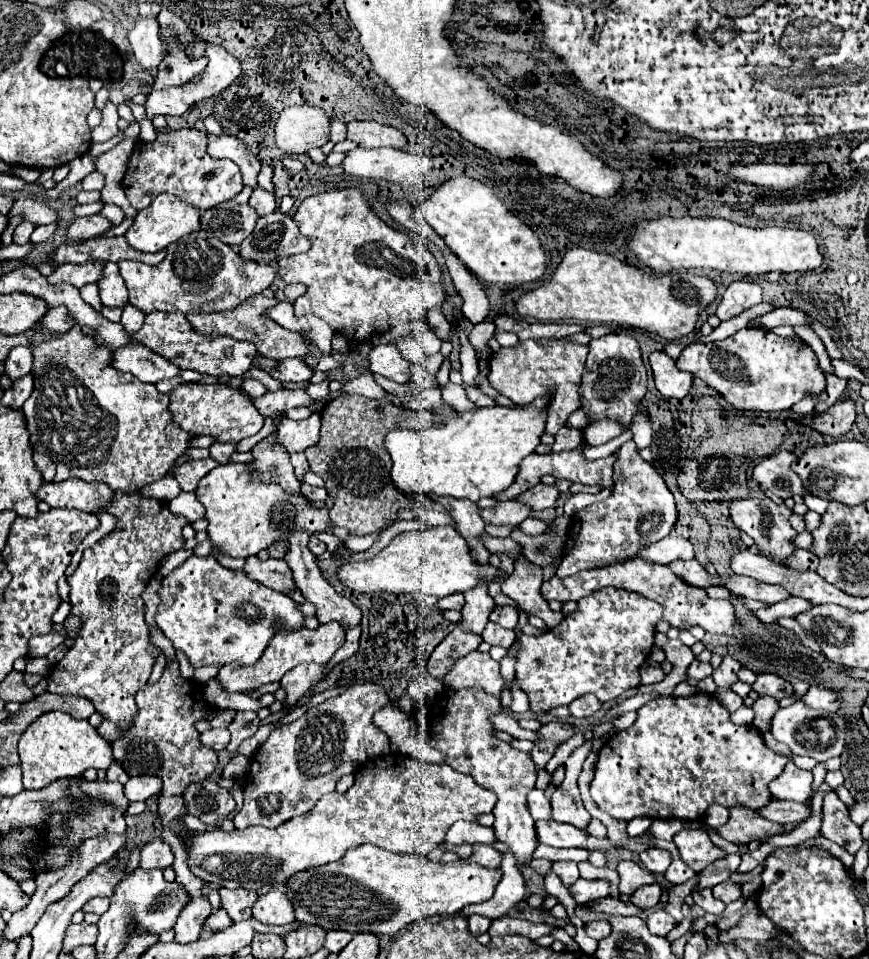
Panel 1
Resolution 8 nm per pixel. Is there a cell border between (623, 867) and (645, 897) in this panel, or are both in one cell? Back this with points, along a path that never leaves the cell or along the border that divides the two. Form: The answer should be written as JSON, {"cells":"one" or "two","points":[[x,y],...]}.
{"cells":"two","points":[[630,896],[634,895],[634,892],[637,892],[641,887],[646,887],[647,885],[652,885],[656,883]]}

